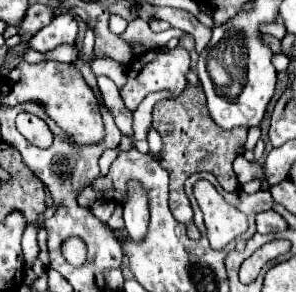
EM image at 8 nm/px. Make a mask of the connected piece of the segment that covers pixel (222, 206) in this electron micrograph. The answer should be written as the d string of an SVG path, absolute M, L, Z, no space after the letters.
M197 181L193 185L193 195L203 211L207 237L213 249L223 249L247 231L245 215L229 205L209 181Z

